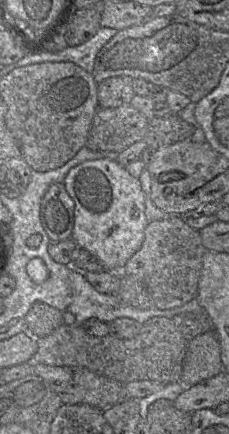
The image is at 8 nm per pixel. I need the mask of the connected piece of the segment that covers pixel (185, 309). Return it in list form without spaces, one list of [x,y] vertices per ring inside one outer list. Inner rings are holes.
[[[70,267],[69,274],[70,285],[72,288],[72,302],[68,306],[68,311],[71,312],[76,319],[77,324],[83,324],[90,318],[97,318],[103,322],[110,323],[117,318],[131,318],[140,324],[144,324],[147,320],[153,317],[167,317],[173,318],[176,315],[180,314],[204,314],[205,311],[197,301],[197,299],[193,299],[190,302],[172,309],[161,310],[158,308],[150,308],[150,309],[136,309],[131,306],[121,306],[119,299],[116,295],[107,295],[98,292],[85,278],[84,273],[77,271],[76,269],[72,269]]]

